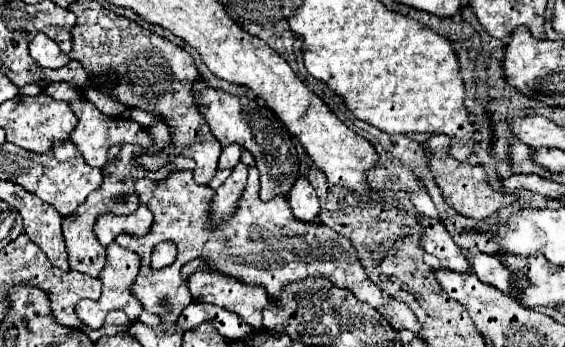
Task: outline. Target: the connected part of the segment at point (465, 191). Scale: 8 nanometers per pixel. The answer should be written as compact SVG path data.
M433 133L429 135L429 139L423 143L427 159L429 159L429 169L433 173L433 181L437 183L437 187L443 193L443 199L449 207L453 207L457 213L471 217L471 219L487 219L489 215L493 215L495 211L499 211L501 207L507 207L515 201L515 195L511 193L503 193L503 191L493 191L485 179L485 171L481 165L471 165L471 163L461 163L457 159L453 159L447 151L449 151L449 137L441 135L441 133Z

